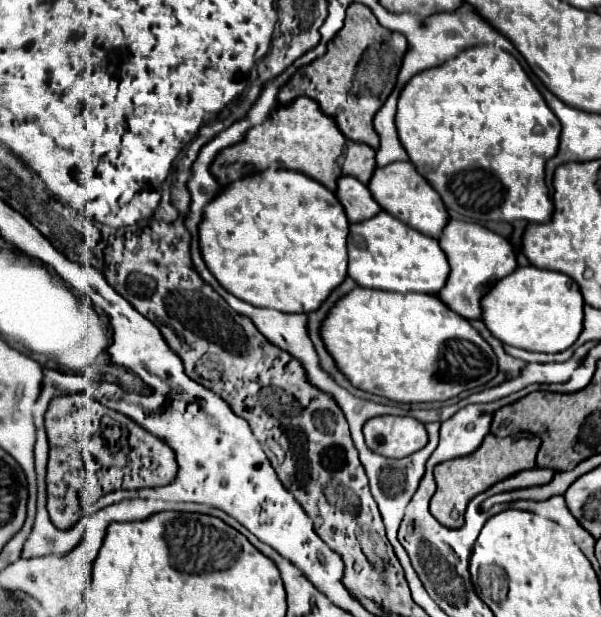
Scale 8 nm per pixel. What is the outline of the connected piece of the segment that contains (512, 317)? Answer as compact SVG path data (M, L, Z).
M527 266L499 280L481 300L481 308L485 326L503 344L533 352L561 352L573 346L581 334L585 300L569 276Z

